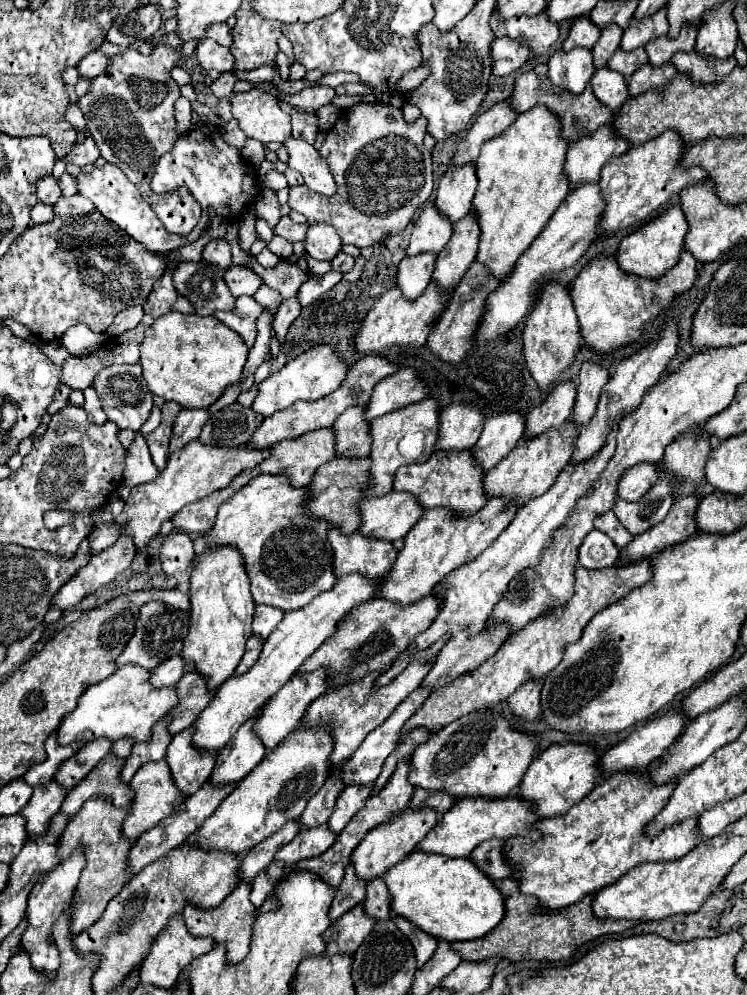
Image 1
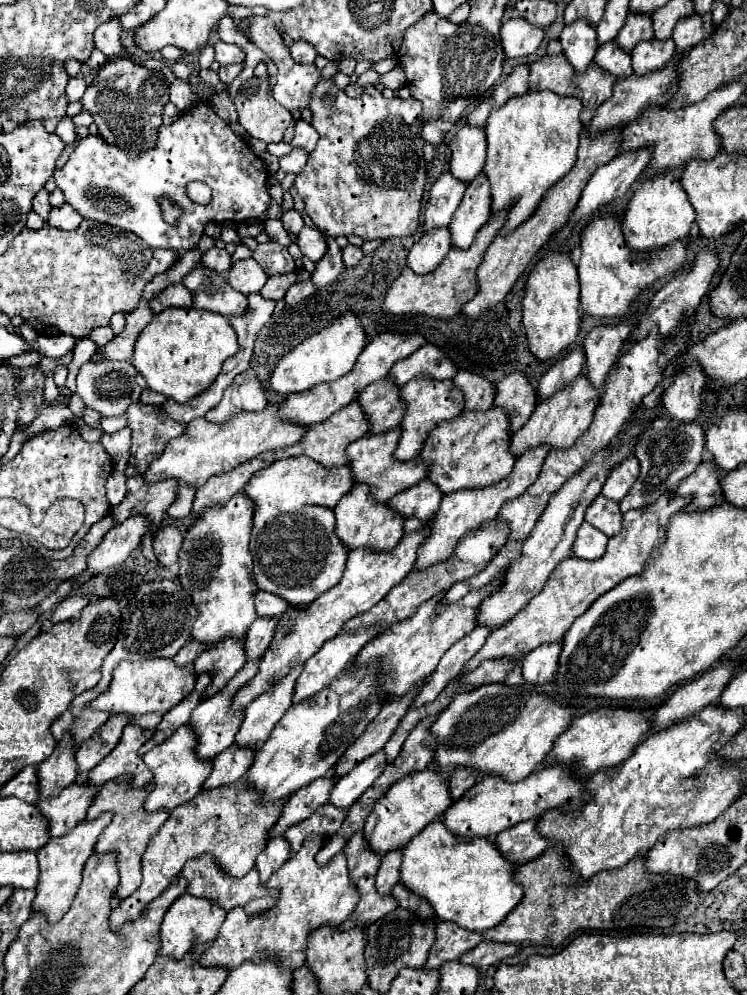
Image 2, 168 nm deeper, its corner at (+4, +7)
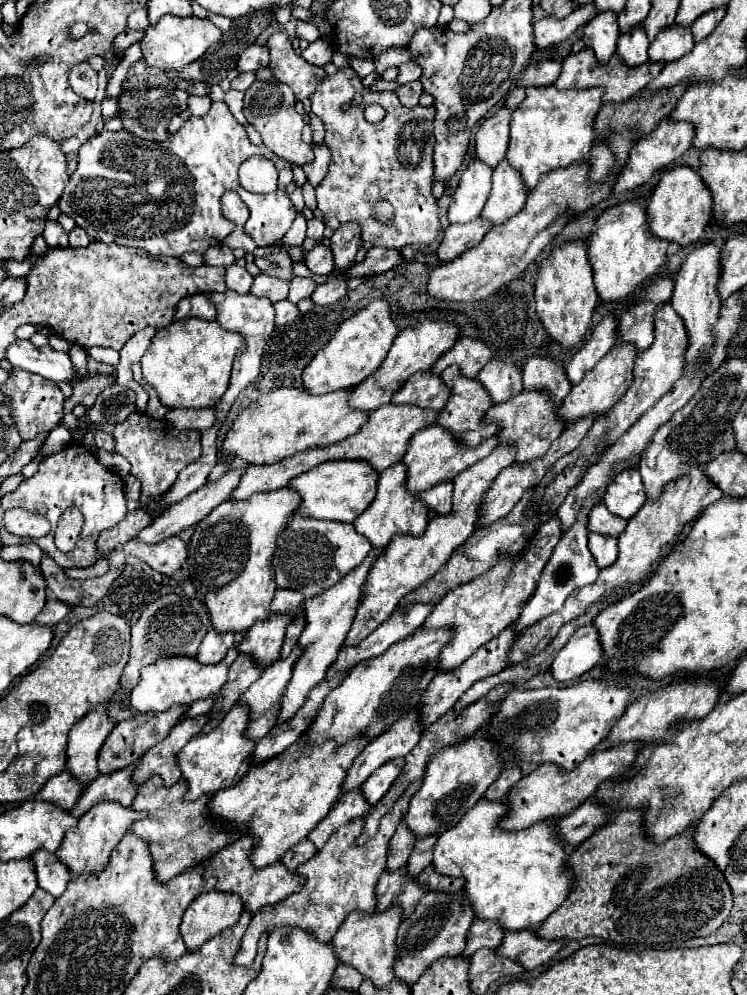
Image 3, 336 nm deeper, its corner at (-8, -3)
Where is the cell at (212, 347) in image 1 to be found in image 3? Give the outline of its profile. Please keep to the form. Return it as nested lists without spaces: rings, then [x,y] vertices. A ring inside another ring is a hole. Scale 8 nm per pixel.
[[[190,317],[156,331],[140,365],[146,383],[156,389],[164,407],[206,409],[214,407],[228,389],[232,363],[240,347],[244,347],[242,335],[222,329],[216,321]]]

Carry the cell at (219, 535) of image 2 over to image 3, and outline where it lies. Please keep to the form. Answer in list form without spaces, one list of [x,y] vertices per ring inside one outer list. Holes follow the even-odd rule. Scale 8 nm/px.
[[[290,487],[268,491],[268,493],[254,493],[242,501],[230,499],[218,505],[210,515],[206,515],[194,527],[194,535],[188,543],[188,555],[192,555],[188,559],[190,575],[192,575],[190,579],[196,591],[200,591],[206,597],[206,607],[210,611],[212,625],[218,631],[222,633],[248,631],[254,621],[268,617],[270,601],[274,599],[274,591],[276,591],[276,581],[272,573],[272,557],[276,551],[276,539],[288,527],[288,521],[294,517],[300,503],[302,503],[302,497]]]

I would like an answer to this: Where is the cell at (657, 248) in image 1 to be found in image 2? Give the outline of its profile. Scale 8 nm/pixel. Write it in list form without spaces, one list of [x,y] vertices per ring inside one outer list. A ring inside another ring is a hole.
[[[668,173],[668,177],[656,177],[656,181],[644,181],[636,187],[634,197],[628,203],[628,211],[622,219],[622,233],[626,239],[626,247],[638,253],[652,253],[672,245],[678,239],[684,239],[690,233],[694,223],[694,209],[680,185]]]

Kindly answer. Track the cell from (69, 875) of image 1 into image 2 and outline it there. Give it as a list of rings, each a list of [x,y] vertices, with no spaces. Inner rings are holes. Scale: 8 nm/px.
[[[102,813],[94,821],[80,821],[68,835],[50,839],[48,845],[44,845],[38,851],[40,875],[38,875],[38,885],[36,885],[36,897],[32,901],[32,911],[42,913],[48,923],[56,923],[66,913],[66,909],[72,905],[76,889],[80,885],[84,863],[92,855],[94,843],[98,841],[98,835],[104,831],[110,819],[112,819],[112,813]]]

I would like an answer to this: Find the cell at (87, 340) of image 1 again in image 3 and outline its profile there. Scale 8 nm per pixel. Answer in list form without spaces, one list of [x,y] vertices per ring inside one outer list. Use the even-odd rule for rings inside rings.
[[[16,339],[6,353],[12,367],[38,373],[54,383],[72,383],[76,381],[76,371],[72,367],[70,355],[54,351],[52,347],[34,347],[30,341]]]

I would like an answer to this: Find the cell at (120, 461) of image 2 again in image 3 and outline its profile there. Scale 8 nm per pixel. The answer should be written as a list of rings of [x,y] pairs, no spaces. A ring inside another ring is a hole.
[[[98,429],[98,431],[94,433],[94,441],[96,441],[96,447],[98,447],[98,449],[106,449],[106,451],[114,452],[115,441],[110,433]]]

